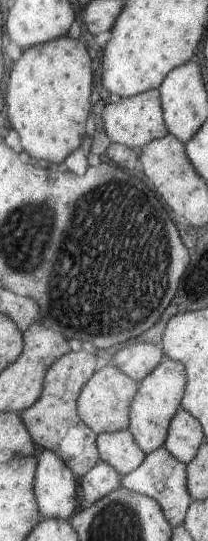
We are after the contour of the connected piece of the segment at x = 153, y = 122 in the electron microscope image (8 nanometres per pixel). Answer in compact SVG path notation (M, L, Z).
M151 89L131 97L121 98L113 103L107 103L98 115L98 128L105 131L111 142L133 149L141 148L155 139L165 137L168 132L161 112L158 89Z

